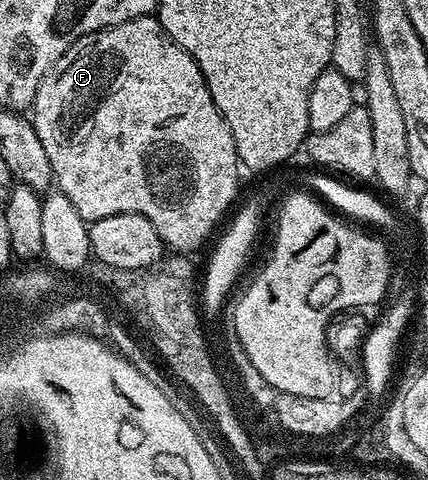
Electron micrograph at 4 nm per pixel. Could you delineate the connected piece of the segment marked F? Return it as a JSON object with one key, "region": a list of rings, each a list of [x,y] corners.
{"region":[[[156,16],[136,17],[113,25],[109,29],[100,29],[80,37],[58,61],[47,71],[47,75],[39,83],[39,91],[35,91],[35,99],[31,106],[31,120],[35,127],[35,135],[39,135],[39,143],[43,143],[43,151],[47,151],[47,159],[51,159],[51,171],[56,188],[71,204],[86,223],[99,219],[107,219],[107,215],[123,215],[134,213],[151,219],[155,231],[159,231],[162,242],[170,245],[170,250],[186,255],[196,254],[196,249],[213,233],[213,228],[221,221],[225,212],[234,208],[233,200],[237,197],[237,184],[241,181],[242,170],[237,160],[235,135],[231,135],[231,127],[227,127],[227,119],[215,107],[215,99],[211,99],[211,91],[203,79],[203,71],[165,33],[165,28]]]}

